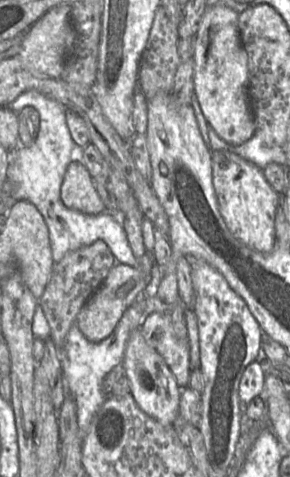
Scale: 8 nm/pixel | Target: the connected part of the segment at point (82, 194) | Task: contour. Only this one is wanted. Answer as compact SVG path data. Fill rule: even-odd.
M73 159L66 169L61 199L66 207L86 214L97 215L106 211L93 178L80 159Z

